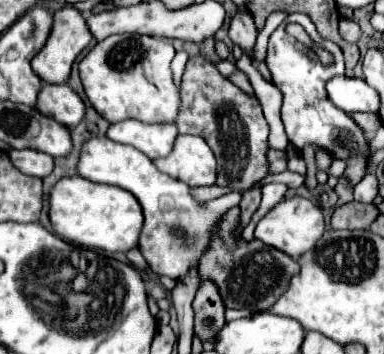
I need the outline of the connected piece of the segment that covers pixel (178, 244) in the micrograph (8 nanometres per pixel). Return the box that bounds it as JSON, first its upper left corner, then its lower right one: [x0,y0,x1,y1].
[77,136,241,280]

